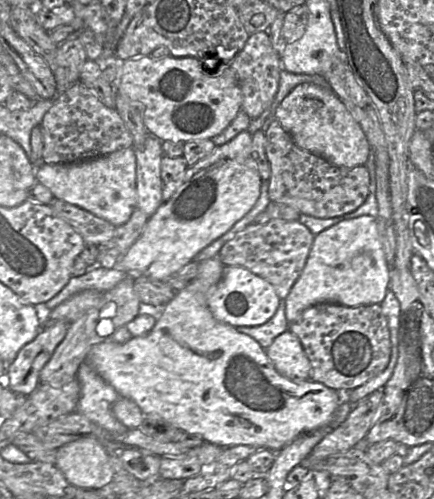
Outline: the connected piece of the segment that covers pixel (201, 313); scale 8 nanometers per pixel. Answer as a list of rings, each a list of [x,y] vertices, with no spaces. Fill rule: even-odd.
[[[218,257],[210,258],[199,262],[199,271],[191,282],[166,304],[158,316],[154,328],[143,336],[132,337],[125,343],[114,341],[104,341],[95,345],[88,353],[86,361],[90,366],[119,394],[134,401],[142,410],[143,414],[156,414],[183,432],[200,436],[205,442],[227,448],[237,445],[255,446],[258,449],[268,449],[279,452],[287,445],[291,444],[302,434],[313,431],[317,428],[329,425],[341,405],[341,393],[325,386],[322,383],[311,379],[304,381],[292,381],[282,376],[268,358],[266,350],[252,337],[240,333],[231,325],[216,320],[207,304],[208,292],[216,286],[222,278],[225,265]]]

